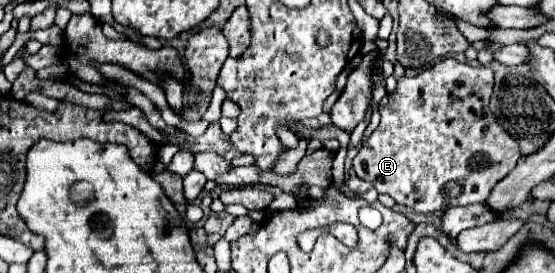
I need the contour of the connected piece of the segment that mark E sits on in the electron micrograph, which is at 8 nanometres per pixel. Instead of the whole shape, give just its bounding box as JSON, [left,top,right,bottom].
[353,58,521,214]

